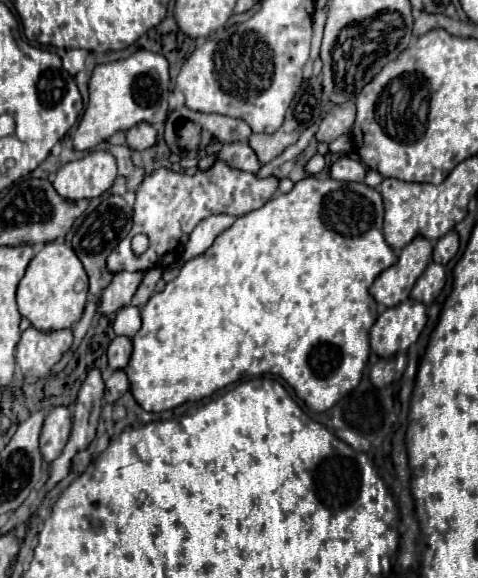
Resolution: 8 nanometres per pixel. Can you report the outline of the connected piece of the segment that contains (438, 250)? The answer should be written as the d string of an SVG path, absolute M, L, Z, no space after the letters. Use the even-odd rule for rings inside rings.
M450 231L442 239L438 239L434 247L434 261L440 265L446 265L456 255L456 251L458 251L458 235L456 231Z

